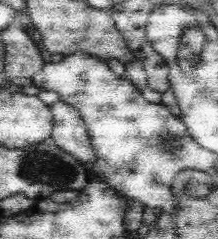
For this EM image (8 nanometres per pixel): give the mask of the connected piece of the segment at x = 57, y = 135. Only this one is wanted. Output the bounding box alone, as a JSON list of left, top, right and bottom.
[49,102,95,164]

